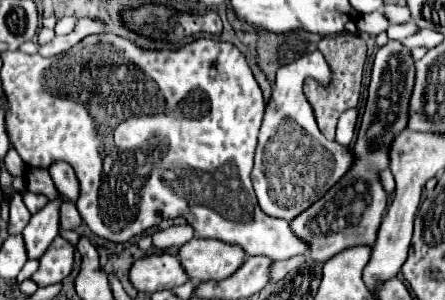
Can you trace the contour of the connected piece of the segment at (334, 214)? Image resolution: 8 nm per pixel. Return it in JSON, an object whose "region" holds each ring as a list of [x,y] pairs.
{"region":[[[389,41],[379,47],[371,71],[369,95],[363,109],[361,125],[357,131],[357,141],[351,147],[353,163],[349,171],[337,181],[319,203],[303,211],[291,227],[303,241],[311,245],[313,261],[329,261],[337,253],[353,247],[367,245],[373,247],[381,217],[387,207],[387,193],[379,181],[379,173],[389,167],[389,149],[393,139],[407,129],[409,121],[409,99],[415,85],[415,63],[411,51],[401,41]]]}

